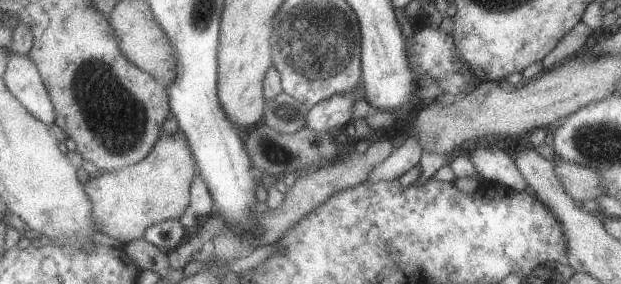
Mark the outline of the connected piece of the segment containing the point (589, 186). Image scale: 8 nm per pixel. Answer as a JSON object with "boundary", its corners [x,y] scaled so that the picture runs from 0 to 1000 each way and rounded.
{"boundary":[[[899,563],[890,577],[892,609],[897,616],[907,669],[929,715],[942,701],[957,701],[966,683],[966,627],[944,585],[932,585],[926,574],[915,574]]]}

